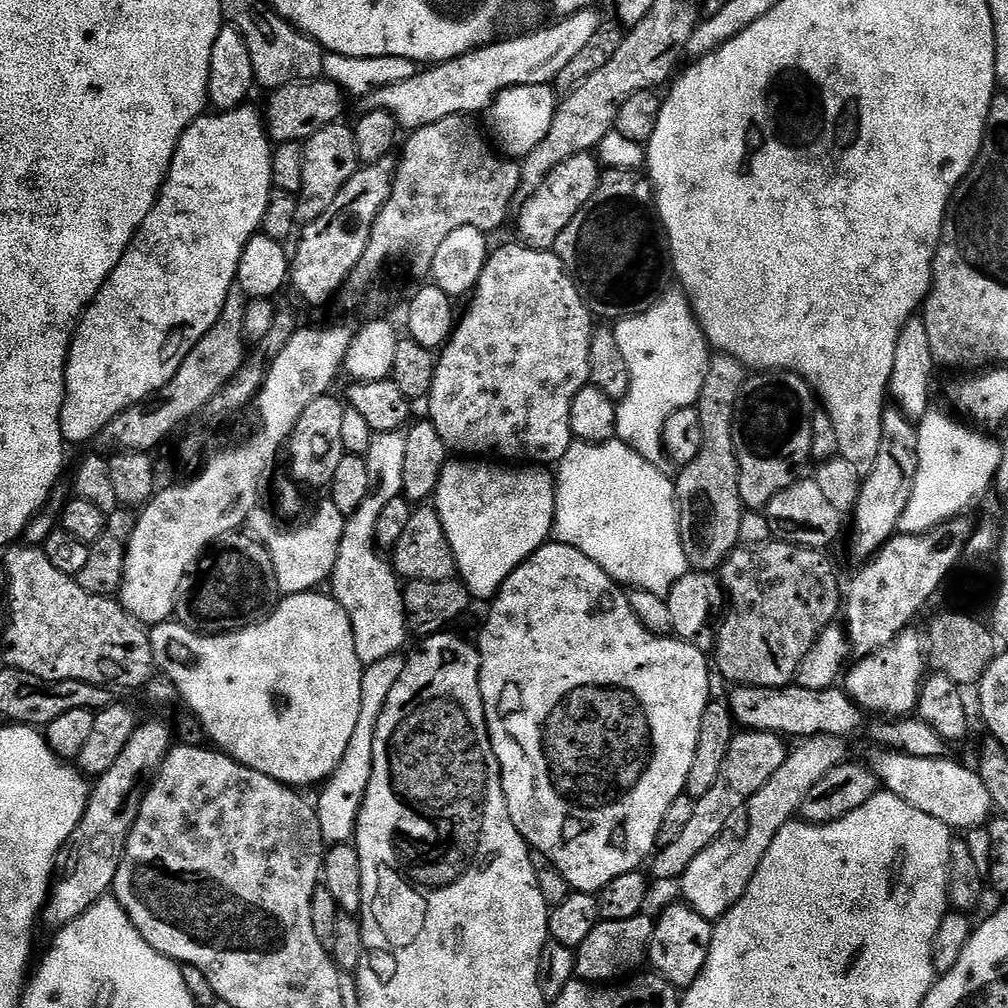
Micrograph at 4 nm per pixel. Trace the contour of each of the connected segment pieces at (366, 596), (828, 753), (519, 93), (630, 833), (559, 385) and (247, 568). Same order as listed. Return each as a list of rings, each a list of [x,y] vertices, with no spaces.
[[[375,433],[372,437],[370,449],[363,459],[368,471],[369,492],[359,509],[348,516],[345,528],[338,548],[336,562],[328,579],[328,586],[333,599],[346,610],[350,618],[351,630],[354,634],[355,654],[362,666],[381,661],[382,658],[397,655],[408,638],[407,624],[405,622],[403,589],[399,577],[395,573],[393,565],[384,557],[376,547],[375,534],[378,515],[387,502],[402,494],[402,459],[405,458],[405,440],[397,433]]]
[[[809,736],[797,744],[800,745],[789,751],[786,762],[778,766],[774,778],[770,778],[770,782],[766,782],[766,786],[762,786],[762,790],[758,790],[758,794],[748,800],[748,821],[744,824],[744,833],[741,836],[725,834],[710,842],[710,846],[706,846],[706,850],[702,850],[702,854],[698,854],[694,862],[690,862],[690,866],[680,877],[678,887],[684,895],[681,896],[683,903],[702,918],[715,922],[743,898],[778,830],[782,830],[782,826],[789,824],[799,813],[809,790],[845,759],[839,736]]]
[[[549,83],[510,87],[500,92],[484,112],[484,128],[493,149],[507,159],[523,160],[527,157],[549,133],[558,103],[555,94]]]
[[[545,542],[533,556],[523,560],[522,563],[513,570],[506,578],[506,582],[496,591],[496,595],[490,601],[492,609],[488,612],[488,617],[484,620],[484,629],[480,632],[480,640],[478,639],[478,651],[480,653],[480,694],[484,703],[484,721],[488,723],[488,736],[492,740],[492,746],[496,750],[496,757],[500,763],[501,769],[508,770],[511,764],[524,763],[520,772],[524,776],[536,776],[536,780],[540,785],[536,788],[536,804],[540,808],[544,808],[544,816],[520,816],[513,815],[512,821],[514,826],[522,834],[522,838],[528,841],[529,845],[537,853],[541,852],[545,856],[547,863],[551,867],[560,872],[562,878],[566,880],[569,887],[577,892],[590,892],[599,894],[608,883],[616,878],[621,878],[630,872],[635,872],[641,866],[640,863],[649,859],[650,853],[657,847],[656,832],[662,824],[666,810],[670,804],[679,796],[685,795],[688,787],[688,775],[690,774],[690,766],[694,762],[694,750],[698,750],[698,726],[702,724],[702,710],[706,710],[706,706],[710,702],[708,696],[712,692],[712,680],[708,677],[708,668],[710,672],[710,660],[703,652],[699,652],[694,646],[690,646],[686,641],[679,638],[673,638],[671,635],[655,636],[650,634],[650,630],[646,630],[642,626],[642,622],[638,622],[638,618],[634,618],[634,610],[630,610],[630,602],[628,601],[625,589],[612,580],[606,570],[602,570],[602,566],[598,566],[598,562],[594,562],[590,558],[586,558],[586,554],[582,554],[582,550],[574,550],[574,546],[569,544],[558,544],[555,542]]]
[[[519,242],[504,244],[501,248],[493,247],[488,253],[488,261],[478,278],[475,288],[467,301],[468,309],[464,317],[455,321],[452,334],[447,344],[439,349],[436,369],[432,385],[426,397],[428,403],[427,419],[442,434],[442,442],[453,453],[464,458],[491,458],[496,462],[523,462],[528,466],[556,466],[560,459],[568,453],[574,442],[570,430],[570,402],[574,402],[574,394],[589,383],[591,374],[590,346],[594,329],[594,317],[588,311],[587,304],[580,297],[580,291],[572,283],[572,277],[564,270],[564,264],[557,258],[555,251],[543,248],[528,248]]]
[[[237,530],[221,540],[215,540],[204,551],[195,569],[194,579],[176,601],[174,620],[195,632],[237,632],[239,628],[259,624],[277,603],[275,567],[270,554],[258,541]]]

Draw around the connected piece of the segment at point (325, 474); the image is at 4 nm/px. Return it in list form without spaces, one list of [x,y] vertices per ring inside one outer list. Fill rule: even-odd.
[[[329,394],[314,398],[306,410],[302,410],[302,418],[294,426],[286,445],[288,452],[288,468],[297,480],[297,485],[305,484],[308,488],[327,489],[334,472],[342,458],[346,455],[342,446],[342,414],[345,405],[335,400],[335,395]]]

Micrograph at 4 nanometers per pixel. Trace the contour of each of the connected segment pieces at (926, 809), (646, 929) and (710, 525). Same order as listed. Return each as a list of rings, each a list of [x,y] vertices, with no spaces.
[[[874,750],[868,758],[868,765],[885,791],[909,803],[916,810],[937,818],[953,830],[984,828],[989,823],[994,812],[992,799],[986,786],[982,786],[982,778],[975,767],[967,768],[956,760],[950,760],[948,756],[914,758],[891,750]]]
[[[647,914],[625,918],[621,921],[601,919],[600,923],[594,926],[594,930],[590,930],[586,942],[582,942],[574,949],[575,975],[579,979],[597,986],[604,986],[609,982],[620,982],[631,977],[637,971],[635,968],[640,963],[642,965],[645,963],[648,944],[652,940],[653,927],[653,917],[651,915],[648,917]]]
[[[733,356],[711,357],[702,378],[698,407],[704,444],[694,462],[683,465],[675,477],[676,512],[680,516],[680,541],[684,560],[697,572],[716,572],[741,543],[739,522],[742,505],[738,494],[738,462],[732,437],[734,406],[746,379],[746,369]]]

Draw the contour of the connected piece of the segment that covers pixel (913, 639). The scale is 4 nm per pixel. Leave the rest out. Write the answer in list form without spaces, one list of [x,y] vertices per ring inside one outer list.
[[[906,631],[882,650],[859,657],[855,662],[857,664],[852,669],[849,667],[843,673],[842,687],[865,713],[880,718],[904,718],[917,711],[922,681],[926,676],[925,653],[919,631]]]

